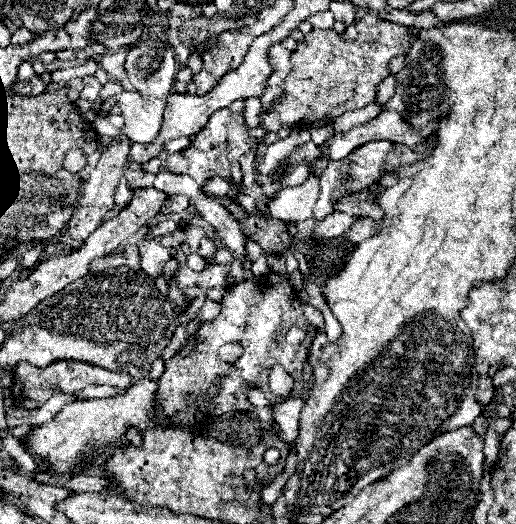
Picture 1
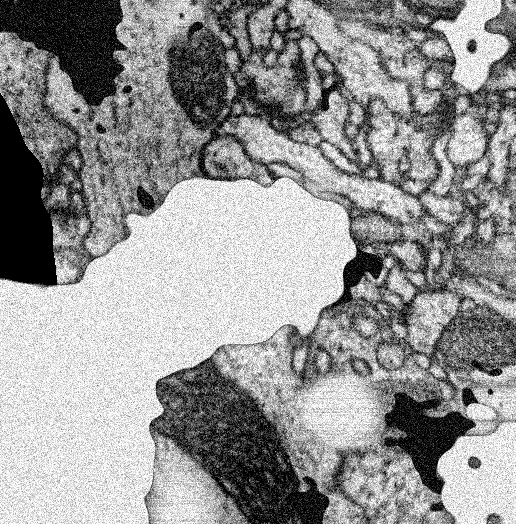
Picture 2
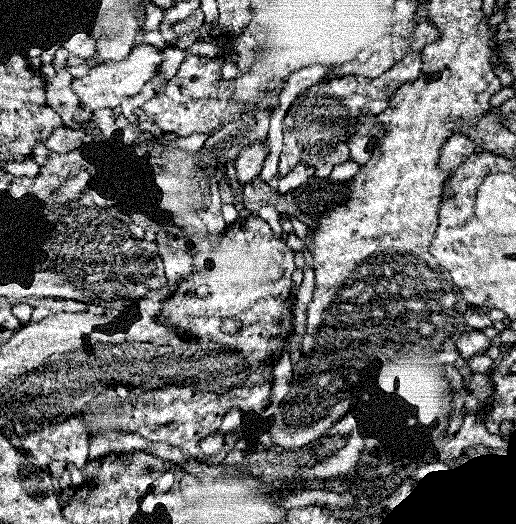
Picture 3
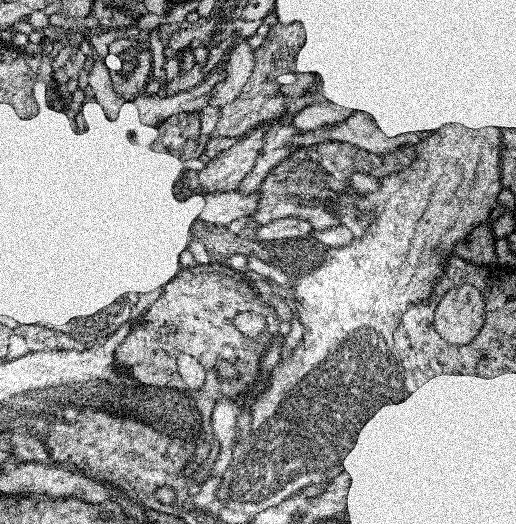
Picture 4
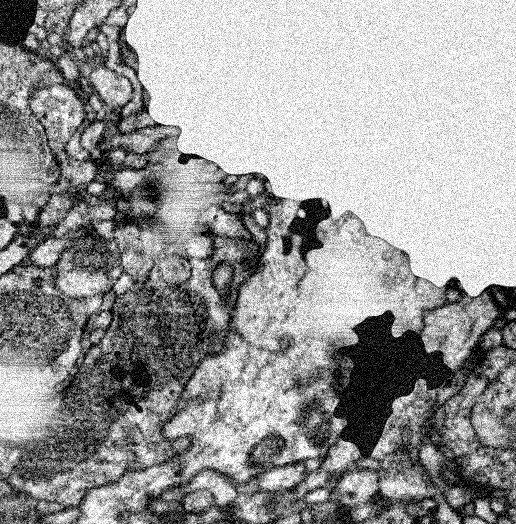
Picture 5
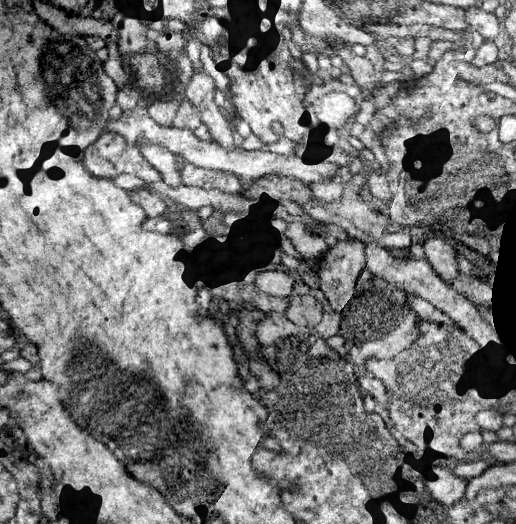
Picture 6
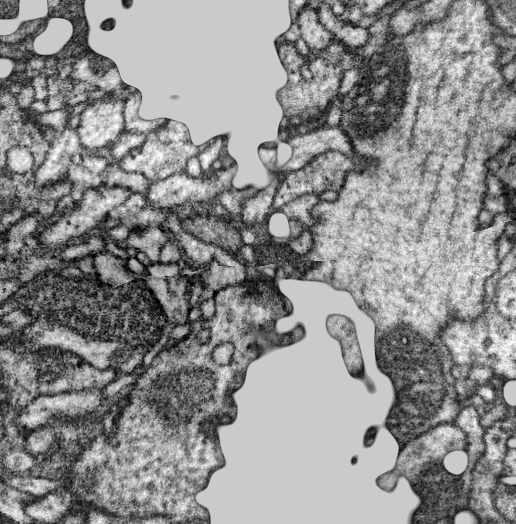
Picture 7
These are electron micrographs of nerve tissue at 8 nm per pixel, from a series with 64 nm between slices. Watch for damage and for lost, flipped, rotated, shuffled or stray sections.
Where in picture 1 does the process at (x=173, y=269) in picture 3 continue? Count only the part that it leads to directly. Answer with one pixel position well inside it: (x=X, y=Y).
(x=211, y=309)

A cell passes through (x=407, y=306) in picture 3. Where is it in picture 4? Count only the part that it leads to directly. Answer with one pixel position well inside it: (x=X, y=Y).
(x=324, y=409)

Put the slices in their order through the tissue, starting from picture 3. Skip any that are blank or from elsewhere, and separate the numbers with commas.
3, 4, 1, 7, 2, 6, 5

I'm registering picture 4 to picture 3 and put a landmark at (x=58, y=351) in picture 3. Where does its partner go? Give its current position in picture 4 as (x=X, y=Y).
(x=32, y=382)

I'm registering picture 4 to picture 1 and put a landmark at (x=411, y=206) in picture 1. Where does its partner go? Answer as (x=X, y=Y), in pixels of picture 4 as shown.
(x=374, y=221)

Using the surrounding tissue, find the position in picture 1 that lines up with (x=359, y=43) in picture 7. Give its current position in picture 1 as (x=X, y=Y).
(x=396, y=27)

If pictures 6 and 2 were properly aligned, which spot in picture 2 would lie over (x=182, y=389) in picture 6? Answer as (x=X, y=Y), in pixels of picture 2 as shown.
(x=276, y=429)

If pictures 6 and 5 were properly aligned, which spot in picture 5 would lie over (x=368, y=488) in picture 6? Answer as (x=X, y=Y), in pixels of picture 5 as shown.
(x=103, y=430)

